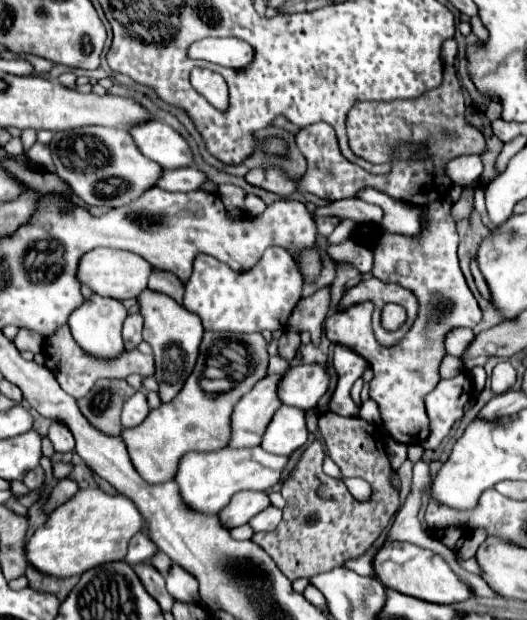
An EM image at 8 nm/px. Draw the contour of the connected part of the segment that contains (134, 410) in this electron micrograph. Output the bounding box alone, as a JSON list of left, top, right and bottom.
[122,392,150,430]

